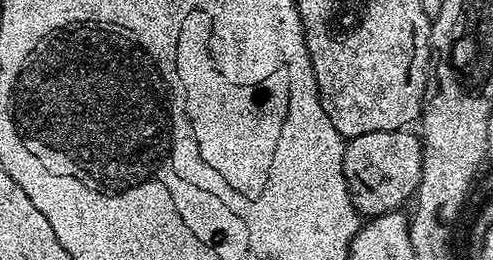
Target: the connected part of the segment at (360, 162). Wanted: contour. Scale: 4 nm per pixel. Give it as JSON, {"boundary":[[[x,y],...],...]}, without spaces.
{"boundary":[[[407,128],[369,132],[344,145],[343,174],[360,215],[373,219],[382,214],[393,214],[414,199],[421,176],[423,144],[420,135],[411,132]]]}

